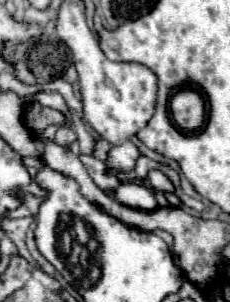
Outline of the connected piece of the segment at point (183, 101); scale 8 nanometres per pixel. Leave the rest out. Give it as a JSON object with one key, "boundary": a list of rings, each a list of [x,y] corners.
{"boundary":[[[178,88],[170,96],[170,116],[178,130],[196,132],[204,126],[206,118],[206,100],[198,90]]]}

